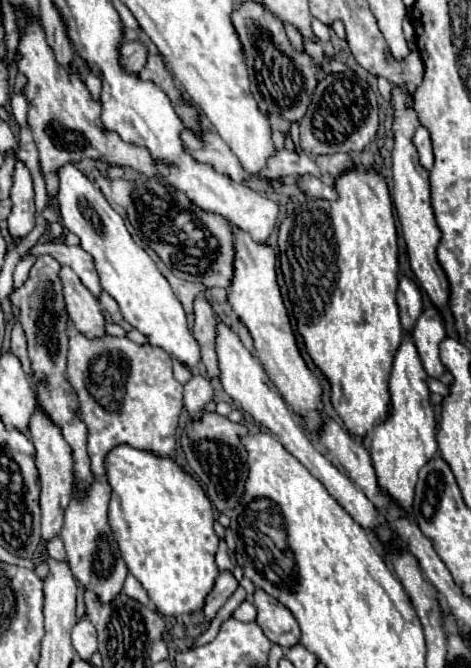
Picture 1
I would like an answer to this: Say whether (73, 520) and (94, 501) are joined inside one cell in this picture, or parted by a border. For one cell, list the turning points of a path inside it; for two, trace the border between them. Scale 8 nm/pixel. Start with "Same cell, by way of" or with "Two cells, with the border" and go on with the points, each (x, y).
Same cell, by way of (91, 514)

